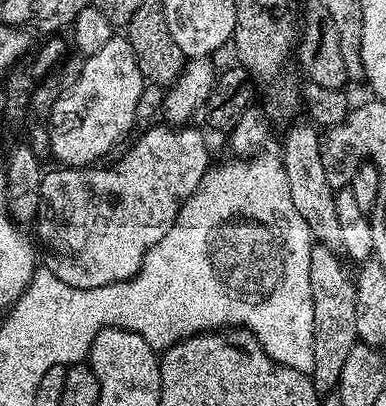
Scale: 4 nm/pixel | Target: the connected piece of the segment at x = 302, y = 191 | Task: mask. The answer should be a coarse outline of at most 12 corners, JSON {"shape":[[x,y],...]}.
{"shape":[[296,122],[284,136],[290,198],[317,244],[342,242],[321,133]]}

